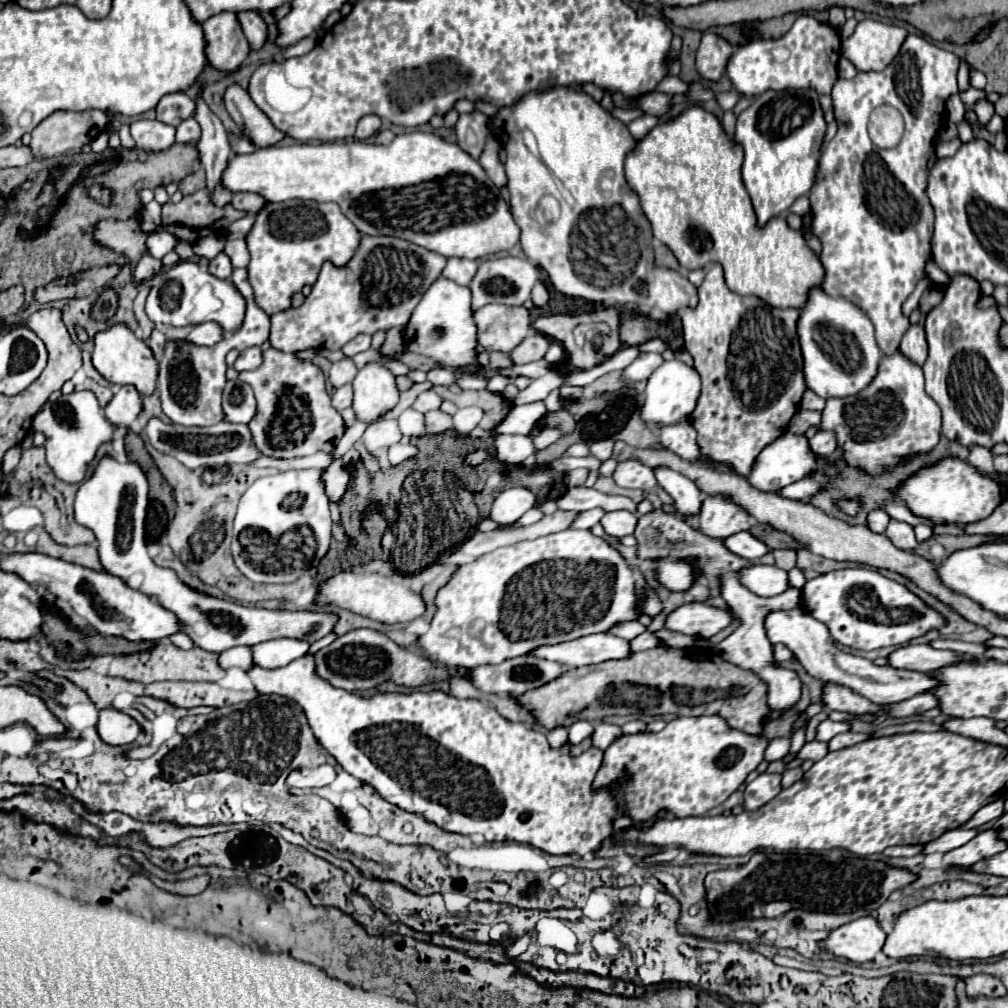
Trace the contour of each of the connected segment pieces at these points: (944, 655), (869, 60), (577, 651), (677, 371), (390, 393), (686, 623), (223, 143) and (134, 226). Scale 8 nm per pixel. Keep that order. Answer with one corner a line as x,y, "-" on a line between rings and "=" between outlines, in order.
907,645
889,655
889,663
893,667
911,671
939,671
939,667
947,667
951,659
963,659
963,653
937,651
929,645
=
863,19
857,23
853,35
843,41
841,55
859,71
883,71
899,53
905,37
907,31
899,25
=
595,633
569,643
537,647
531,651
531,655
559,661
565,667
583,667
591,663
603,663
607,659
627,659
627,655
631,655
631,647
627,647
627,643
629,641
609,633
=
677,359
665,361
661,367
657,367
653,371
653,375
647,381
641,417
643,417
643,421
653,423
653,425
671,425
677,421
687,421
691,411
695,409
699,391
701,391
701,379
699,379
699,373
695,371
695,367
689,367
=
371,361
359,369
353,379
353,409
359,421
371,423
383,413
391,411
399,401
399,389
395,375
387,369
383,361
=
685,603
667,617
667,629
691,635
693,639
711,639
735,621
729,609
709,603
=
197,99
195,119
201,125
201,139
197,143
199,159
207,173
207,189
213,191
223,175
223,167
227,167
227,159
231,157
231,145
223,123
209,111
203,99
=
137,217
127,221
101,221
95,227
95,239
97,243
109,247
115,253
123,253
131,259
131,265
135,267
141,257
147,253
147,239
151,233
145,233
141,229
141,221

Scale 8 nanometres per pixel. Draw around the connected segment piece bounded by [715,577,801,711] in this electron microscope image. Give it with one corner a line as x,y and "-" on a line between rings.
719,577
719,585
721,585
721,595
727,601
729,609
737,615
739,619
739,627
733,635
729,635
725,641
721,641
715,651
719,651
719,655
723,659
727,659
729,663
735,663
743,669
753,671
755,675
759,675
767,685
769,685
769,707
773,711
781,711
785,707
791,707
793,703
799,701
801,697
801,679
795,671
785,669
783,665
777,665
773,661
773,651
771,651
771,643
767,639
767,633
763,631
763,619
767,617
767,611
789,611
801,605
801,591
799,589
787,589
785,593
777,595
777,597
759,597
751,591
747,591
747,587
743,587
743,583
739,583
737,577

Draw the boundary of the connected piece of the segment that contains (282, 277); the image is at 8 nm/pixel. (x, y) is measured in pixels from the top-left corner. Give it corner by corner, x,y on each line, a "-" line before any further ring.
283,201
267,203
247,233
247,245
251,251
249,283
255,289
257,305
267,313
279,313
291,307
291,295
301,291
303,285
313,285
325,259
331,259
337,267
345,265
357,245
361,233
357,227
341,213
335,203
317,201

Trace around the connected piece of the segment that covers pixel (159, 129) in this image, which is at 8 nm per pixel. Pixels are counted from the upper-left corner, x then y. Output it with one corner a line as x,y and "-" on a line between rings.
135,121
131,123
131,137
145,151
161,151
175,143
175,127
161,121

